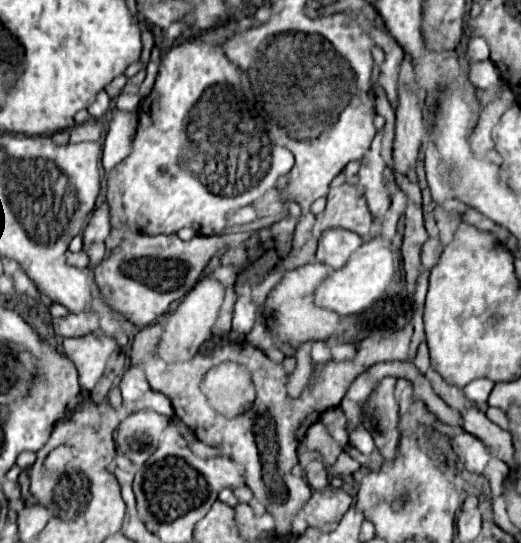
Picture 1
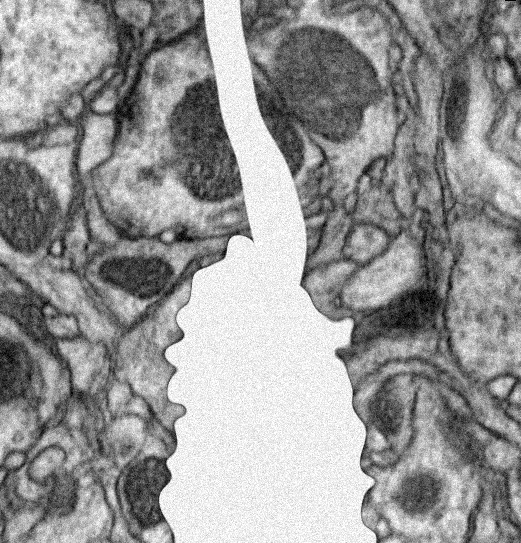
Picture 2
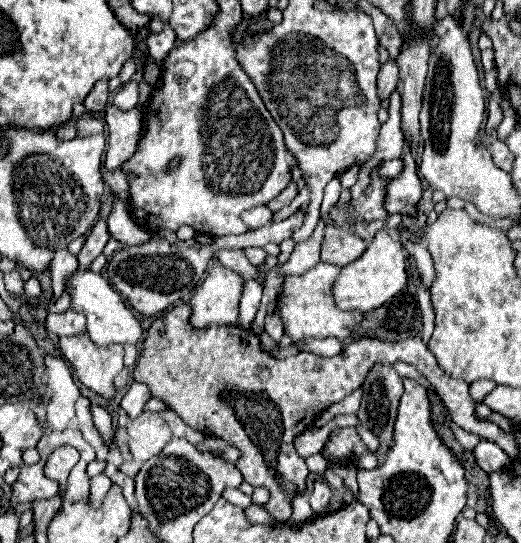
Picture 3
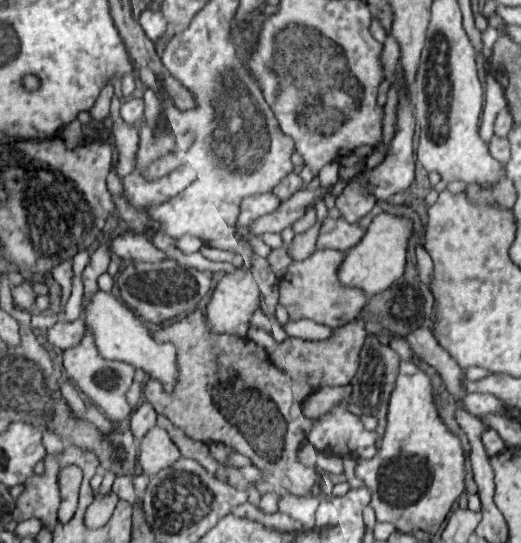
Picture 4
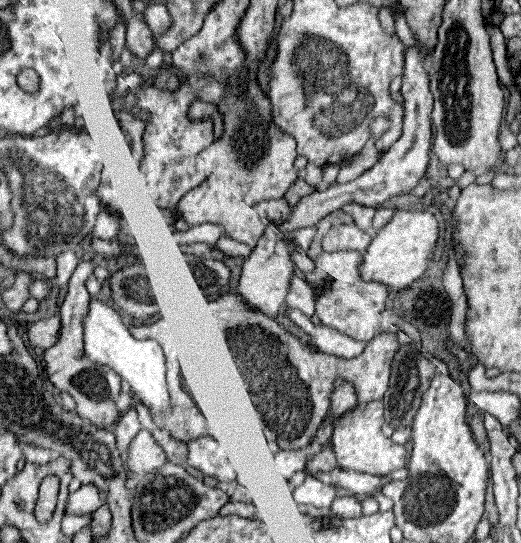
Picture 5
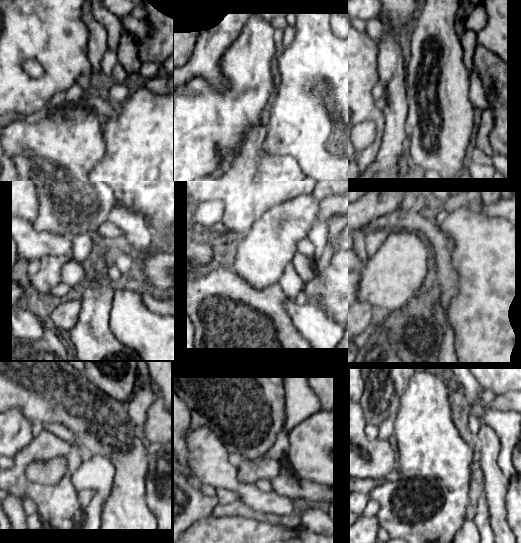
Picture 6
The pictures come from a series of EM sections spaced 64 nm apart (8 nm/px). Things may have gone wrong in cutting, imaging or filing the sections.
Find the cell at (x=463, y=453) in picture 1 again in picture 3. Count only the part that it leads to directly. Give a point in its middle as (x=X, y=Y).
(x=490, y=457)

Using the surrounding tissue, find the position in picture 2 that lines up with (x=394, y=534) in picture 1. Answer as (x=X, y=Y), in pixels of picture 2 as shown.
(x=408, y=532)

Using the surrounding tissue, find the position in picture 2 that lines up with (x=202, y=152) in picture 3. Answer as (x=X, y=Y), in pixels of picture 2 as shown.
(x=188, y=154)

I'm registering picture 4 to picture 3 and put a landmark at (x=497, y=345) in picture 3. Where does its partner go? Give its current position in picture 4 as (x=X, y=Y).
(x=492, y=331)

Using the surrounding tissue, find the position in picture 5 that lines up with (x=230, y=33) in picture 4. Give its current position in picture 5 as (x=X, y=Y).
(x=242, y=33)

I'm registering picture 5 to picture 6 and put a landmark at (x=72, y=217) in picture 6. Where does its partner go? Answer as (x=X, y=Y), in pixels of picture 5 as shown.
(x=54, y=233)

